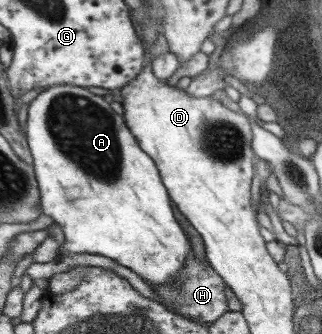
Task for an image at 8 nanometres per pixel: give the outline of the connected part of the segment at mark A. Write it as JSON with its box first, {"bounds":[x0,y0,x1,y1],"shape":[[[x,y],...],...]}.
{"bounds":[26,85,191,288],"shape":[[[59,85],[42,89],[33,94],[28,101],[26,139],[34,158],[34,172],[37,174],[42,198],[42,215],[51,217],[63,230],[65,242],[59,246],[59,251],[57,251],[59,255],[65,256],[67,253],[101,254],[101,256],[112,258],[117,264],[135,272],[149,286],[163,288],[167,284],[171,284],[171,286],[179,284],[183,266],[187,264],[185,256],[189,254],[191,246],[189,246],[189,240],[187,240],[185,232],[181,230],[181,226],[177,224],[177,220],[173,216],[173,206],[171,206],[171,200],[169,200],[170,193],[166,186],[161,184],[160,172],[157,172],[154,159],[138,143],[137,137],[127,126],[124,116],[121,116],[121,113],[115,114],[112,106],[109,106],[109,102],[105,102],[101,98],[101,92],[73,85]]]}

